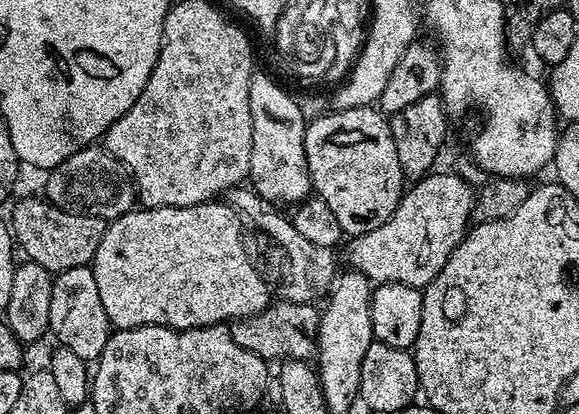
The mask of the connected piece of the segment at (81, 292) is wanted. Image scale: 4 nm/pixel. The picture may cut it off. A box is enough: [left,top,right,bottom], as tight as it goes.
[49,267,110,362]

